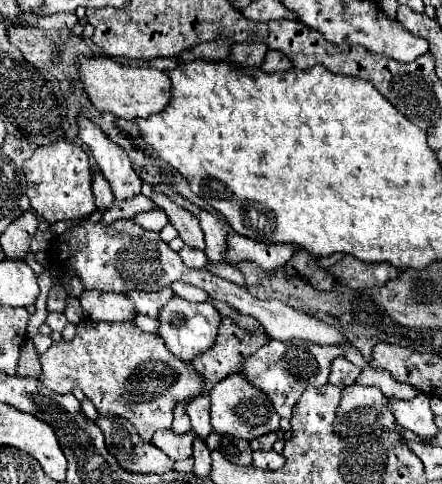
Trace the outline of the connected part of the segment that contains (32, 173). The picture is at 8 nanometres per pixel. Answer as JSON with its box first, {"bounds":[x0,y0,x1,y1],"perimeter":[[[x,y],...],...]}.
{"bounds":[24,140,96,224],"perimeter":[[[58,140],[48,146],[40,146],[34,150],[32,158],[24,162],[24,174],[28,182],[28,198],[34,212],[54,224],[60,220],[78,220],[86,218],[96,210],[94,194],[92,194],[92,170],[90,160],[82,146],[72,144],[68,140]]]}

